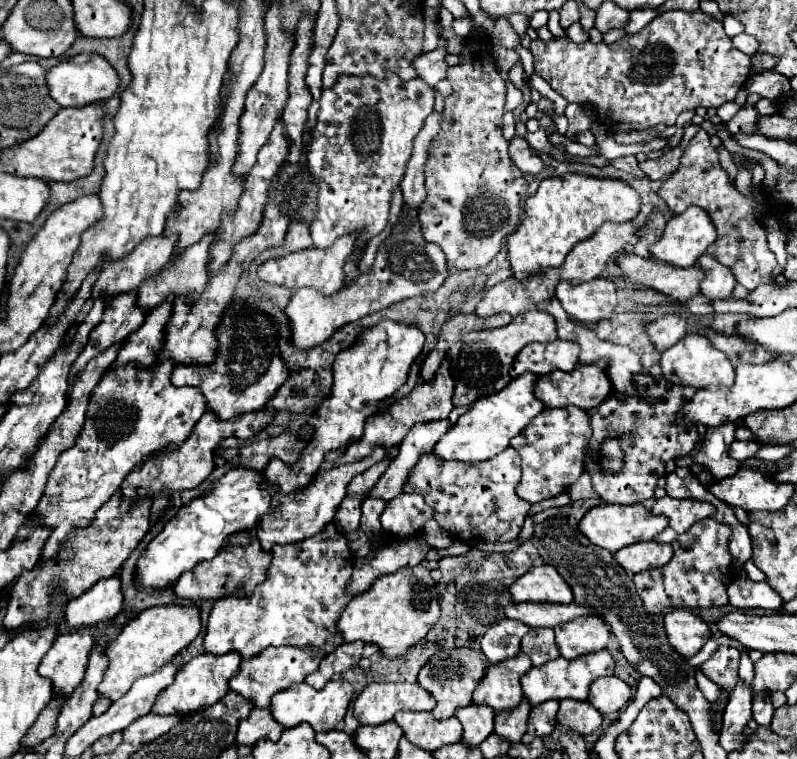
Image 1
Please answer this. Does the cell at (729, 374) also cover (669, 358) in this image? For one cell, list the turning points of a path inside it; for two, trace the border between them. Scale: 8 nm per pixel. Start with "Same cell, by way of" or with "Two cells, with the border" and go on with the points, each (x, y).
Same cell, by way of (699, 359)

